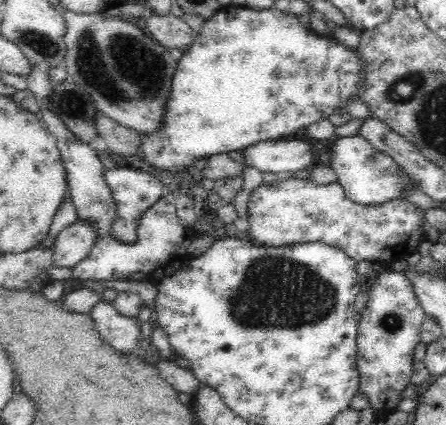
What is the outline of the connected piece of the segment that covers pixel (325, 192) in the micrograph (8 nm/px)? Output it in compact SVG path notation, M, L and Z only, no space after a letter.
M291 175L281 176L275 182L261 182L250 191L247 204L248 233L254 241L265 247L301 245L301 243L321 242L343 250L356 264L370 261L388 266L416 253L421 243L427 239L423 219L424 209L411 201L389 201L385 205L357 205L346 195L339 182L321 185L306 178Z

